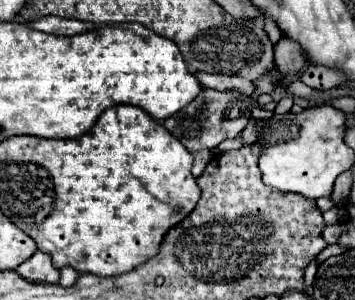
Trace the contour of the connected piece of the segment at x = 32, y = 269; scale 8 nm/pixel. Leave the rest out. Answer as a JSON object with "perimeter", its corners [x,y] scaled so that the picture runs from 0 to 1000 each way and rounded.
{"perimeter":[[[101,837],[79,870],[68,870],[51,897],[51,917],[90,937],[90,943],[163,943],[169,917],[152,897],[141,857],[118,837]]]}

